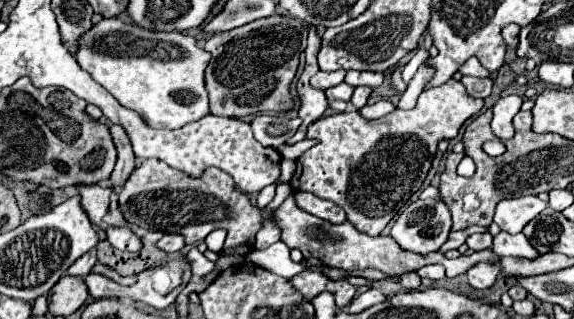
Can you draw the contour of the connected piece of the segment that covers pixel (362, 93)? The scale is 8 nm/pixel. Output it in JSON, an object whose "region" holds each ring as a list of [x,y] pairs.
{"region":[[[356,87],[356,89],[354,89],[354,95],[352,95],[352,99],[350,99],[352,105],[354,105],[356,109],[362,109],[362,107],[366,105],[370,93],[372,93],[372,87]]]}

